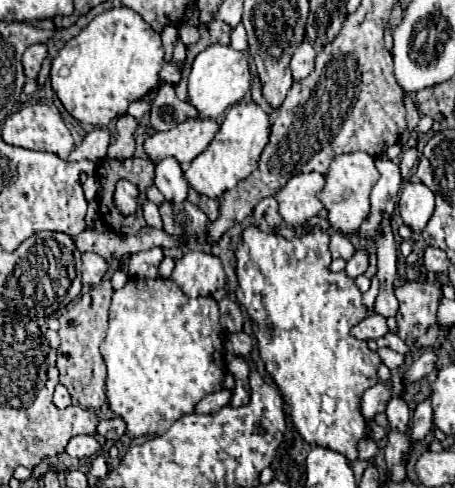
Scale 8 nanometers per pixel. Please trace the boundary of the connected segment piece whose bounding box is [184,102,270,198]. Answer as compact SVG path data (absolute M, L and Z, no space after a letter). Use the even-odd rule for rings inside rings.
M238 102L226 114L218 136L212 144L196 156L184 172L190 186L208 198L220 198L228 188L234 188L240 180L248 178L256 168L262 150L270 140L270 116L256 102Z

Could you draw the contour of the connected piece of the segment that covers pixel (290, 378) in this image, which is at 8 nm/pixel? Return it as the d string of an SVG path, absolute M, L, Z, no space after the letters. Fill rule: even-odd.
M248 226L242 232L236 248L236 298L238 302L254 302L254 296L262 298L266 320L262 324L252 322L252 332L256 336L258 352L266 366L266 372L280 388L300 436L308 444L332 448L354 462L358 458L356 442L364 438L366 428L366 422L358 410L358 402L368 388L378 384L376 366L380 362L380 356L368 348L366 340L358 340L350 334L350 330L368 316L368 310L362 302L362 292L358 290L354 278L350 278L344 270L332 272L328 268L332 262L328 244L330 236L320 228L308 232L306 236L288 240L278 232L264 232L258 226Z

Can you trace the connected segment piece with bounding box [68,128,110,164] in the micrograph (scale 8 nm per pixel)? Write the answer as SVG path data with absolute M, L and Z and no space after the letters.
M94 128L92 132L88 132L82 140L80 146L76 146L72 150L72 154L68 156L68 160L92 160L92 162L100 162L106 158L106 148L108 148L108 140L110 136L104 136L102 128Z

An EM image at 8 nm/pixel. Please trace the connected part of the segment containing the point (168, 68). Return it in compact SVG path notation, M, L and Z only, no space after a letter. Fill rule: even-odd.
M172 62L164 64L164 68L160 70L160 82L162 84L176 84L180 80L180 72L176 70L176 66Z

